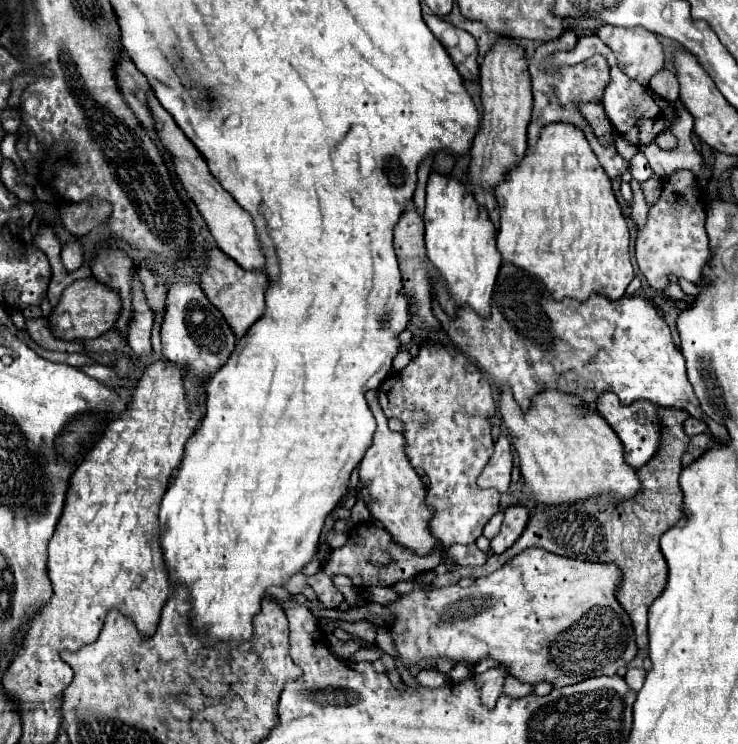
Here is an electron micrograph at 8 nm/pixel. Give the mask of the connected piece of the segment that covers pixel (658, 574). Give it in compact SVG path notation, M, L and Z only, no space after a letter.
M658 407L658 419L660 419L660 447L658 451L654 453L654 457L642 465L638 469L638 477L640 477L640 491L628 499L628 501L622 501L622 503L616 503L610 495L602 495L602 497L590 497L586 501L576 501L574 503L566 503L566 505L556 505L556 507L544 507L544 505L536 505L528 523L526 523L526 529L524 533L518 537L518 541L506 549L504 553L500 555L490 555L486 565L482 567L482 575L488 575L496 569L500 569L508 559L512 559L514 555L518 555L520 551L528 549L528 547L540 547L540 549L546 549L550 553L556 553L556 555L566 555L566 557L572 557L572 559L582 559L582 561L610 561L610 563L616 563L622 573L624 573L624 581L620 583L618 587L618 601L624 603L632 623L634 623L634 633L636 633L636 643L638 643L638 649L646 649L648 647L648 609L650 605L662 595L664 587L666 587L666 581L668 581L668 565L666 565L666 559L658 547L658 539L660 539L660 533L668 531L668 527L672 527L680 517L682 517L682 489L678 485L678 477L680 477L680 471L682 471L682 453L688 445L688 435L684 433L682 429L682 423L690 417L686 411L680 411L680 409L664 409L664 407Z

